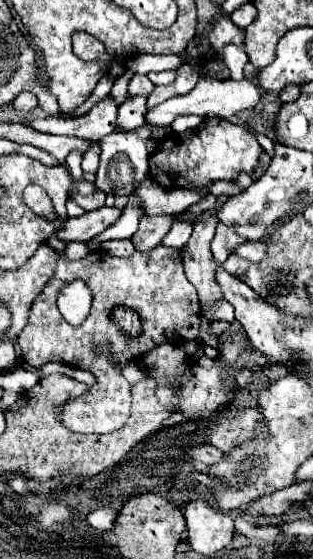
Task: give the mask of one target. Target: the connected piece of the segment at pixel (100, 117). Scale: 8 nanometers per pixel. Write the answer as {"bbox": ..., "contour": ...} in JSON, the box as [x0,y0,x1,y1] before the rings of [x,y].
{"bbox":[25,70,133,141],"contour":[[[126,70],[116,79],[110,94],[95,103],[93,109],[83,117],[39,117],[25,123],[41,133],[59,133],[71,137],[75,135],[87,141],[97,141],[111,131],[125,131],[117,125],[117,106],[125,100],[133,75],[132,71]]]}

